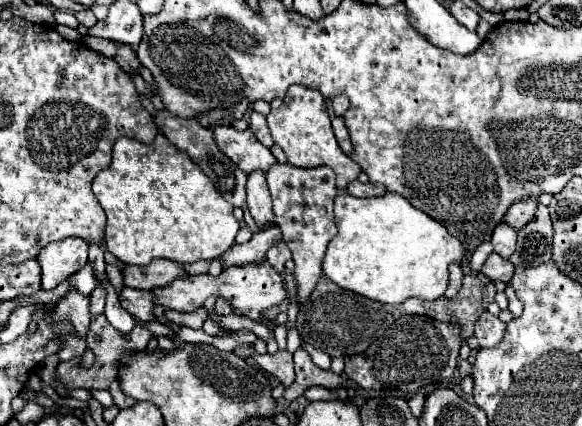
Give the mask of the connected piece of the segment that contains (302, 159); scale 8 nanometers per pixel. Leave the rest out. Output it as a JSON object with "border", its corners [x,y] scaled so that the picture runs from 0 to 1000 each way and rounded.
{"border":[[[515,197],[498,202],[488,225],[485,249],[478,258],[467,258],[457,272],[457,282],[460,282],[460,300],[467,310],[467,324],[488,352],[495,385],[512,390],[512,394],[543,394],[543,390],[560,385],[577,404],[581,441],[595,441],[595,432],[612,423],[615,408],[622,404],[622,394],[584,352],[584,343],[574,324],[574,310],[570,310],[560,239],[546,211],[536,211],[536,207],[526,207]]]}

